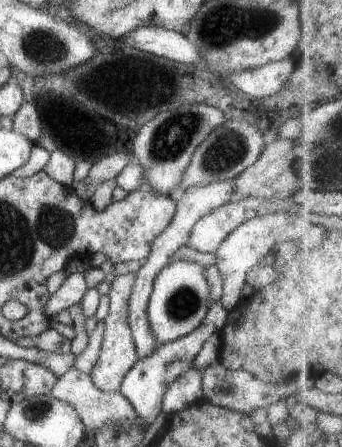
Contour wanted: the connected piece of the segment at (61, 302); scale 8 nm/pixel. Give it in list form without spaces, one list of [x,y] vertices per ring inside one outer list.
[[[72,272],[67,274],[61,286],[50,295],[50,299],[44,308],[47,316],[53,316],[59,311],[65,314],[72,305],[79,304],[85,295],[87,285],[81,272]]]

